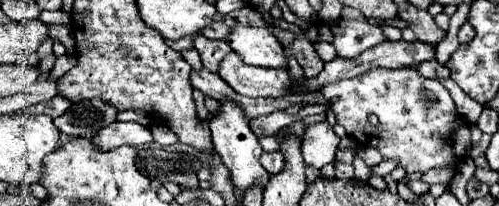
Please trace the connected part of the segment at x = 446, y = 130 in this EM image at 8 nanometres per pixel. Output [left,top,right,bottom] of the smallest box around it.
[322,68,472,174]

